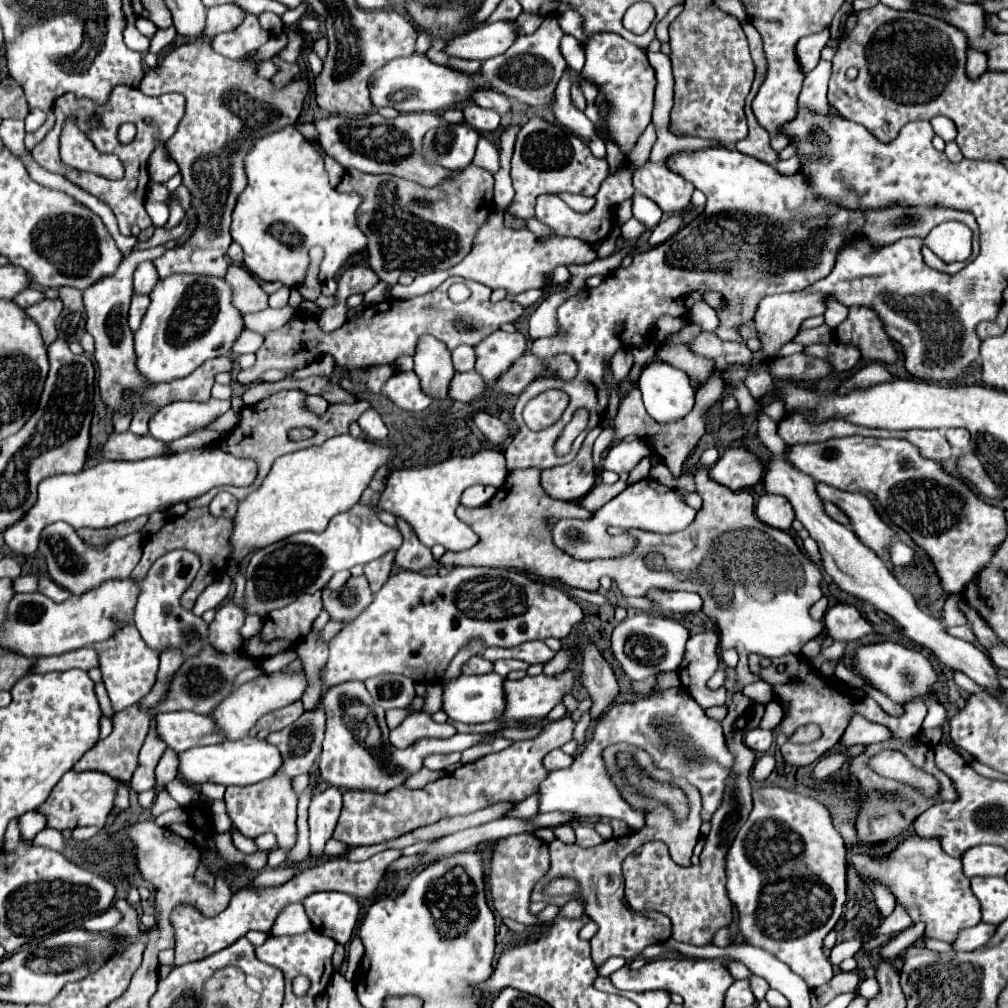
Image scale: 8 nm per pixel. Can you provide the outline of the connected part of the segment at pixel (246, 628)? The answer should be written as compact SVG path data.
M248 616L244 626L242 626L242 636L250 638L254 632L260 632L260 628L262 628L262 618L260 616Z

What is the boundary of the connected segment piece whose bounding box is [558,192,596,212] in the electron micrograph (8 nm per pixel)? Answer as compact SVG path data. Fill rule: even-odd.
M558 194L572 210L576 210L576 212L588 212L592 206L594 206L594 198L584 198L584 196L576 196L576 194Z

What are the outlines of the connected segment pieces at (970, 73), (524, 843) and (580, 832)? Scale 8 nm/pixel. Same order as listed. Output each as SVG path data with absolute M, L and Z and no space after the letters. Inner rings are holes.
M968 50L968 60L966 60L966 76L970 80L980 78L986 70L986 54L978 50Z
M518 834L502 838L493 845L492 866L490 866L490 892L494 900L494 908L500 916L508 916L526 926L538 924L536 916L528 912L530 892L534 884L548 872L550 856L546 842L538 840L532 834Z
M578 826L576 828L576 844L582 848L590 848L600 844L602 838L598 836L598 832L592 826Z

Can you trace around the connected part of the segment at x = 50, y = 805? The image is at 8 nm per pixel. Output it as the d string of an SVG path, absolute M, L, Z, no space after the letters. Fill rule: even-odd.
M66 772L62 776L62 782L58 782L58 786L54 786L54 794L50 794L50 798L46 798L46 802L38 808L40 814L46 816L46 824L50 828L56 830L74 830L78 826L96 826L96 828L104 828L106 826L106 816L114 804L114 792L116 786L120 782L100 774L100 772Z

